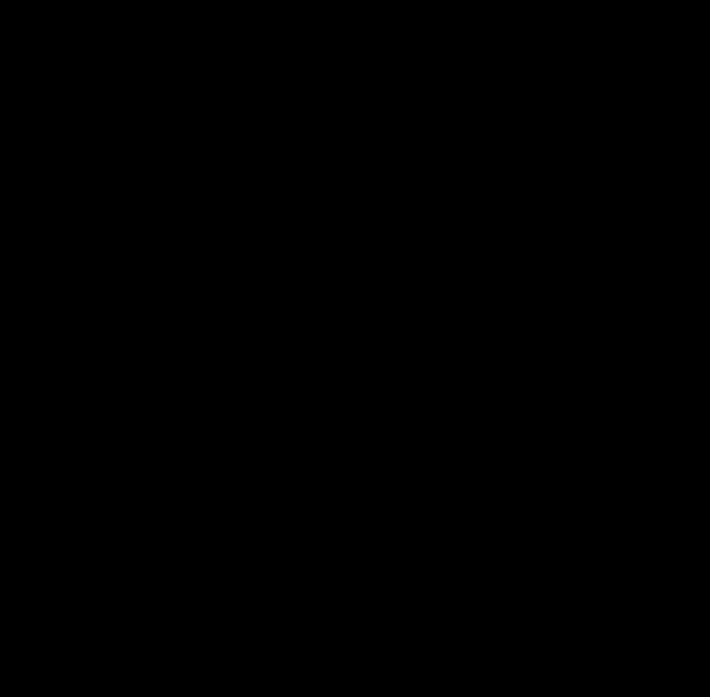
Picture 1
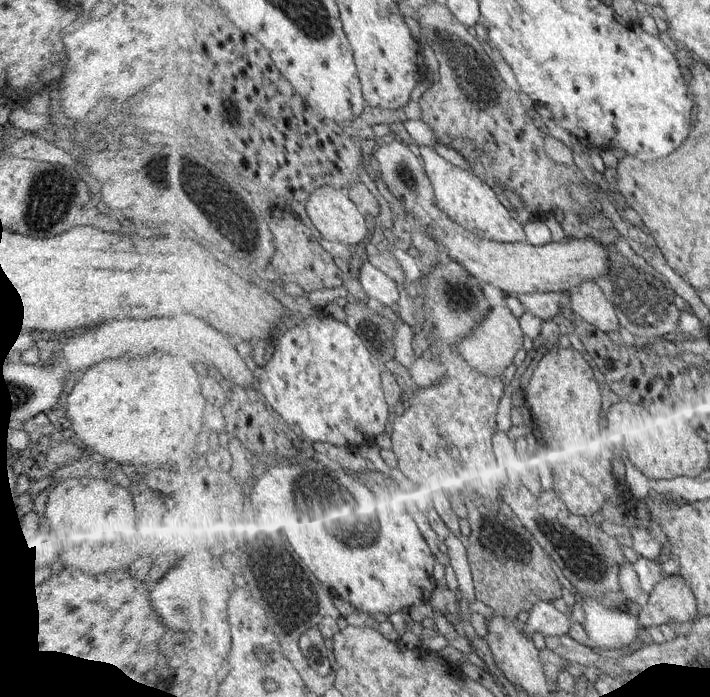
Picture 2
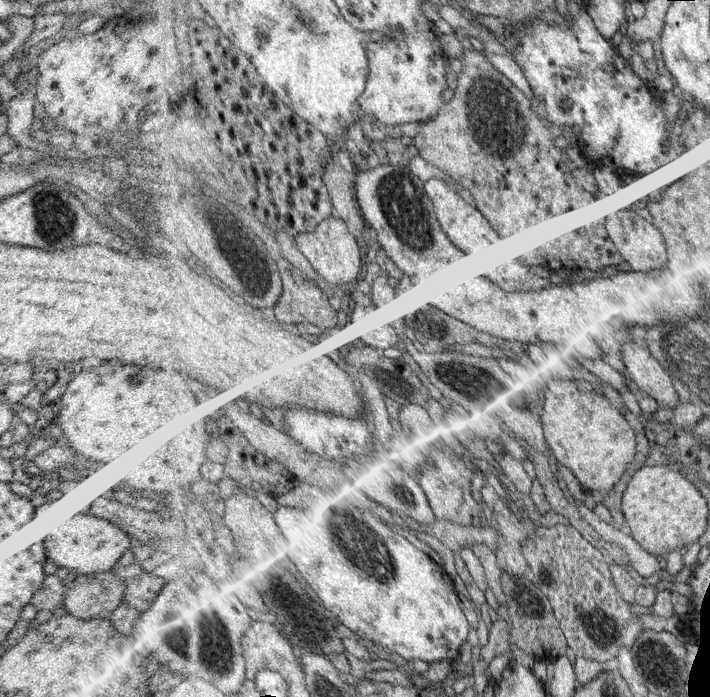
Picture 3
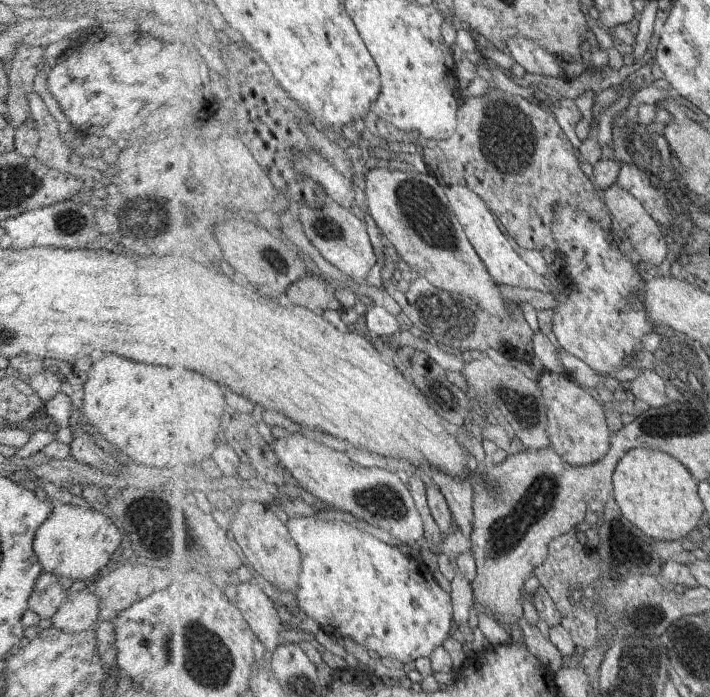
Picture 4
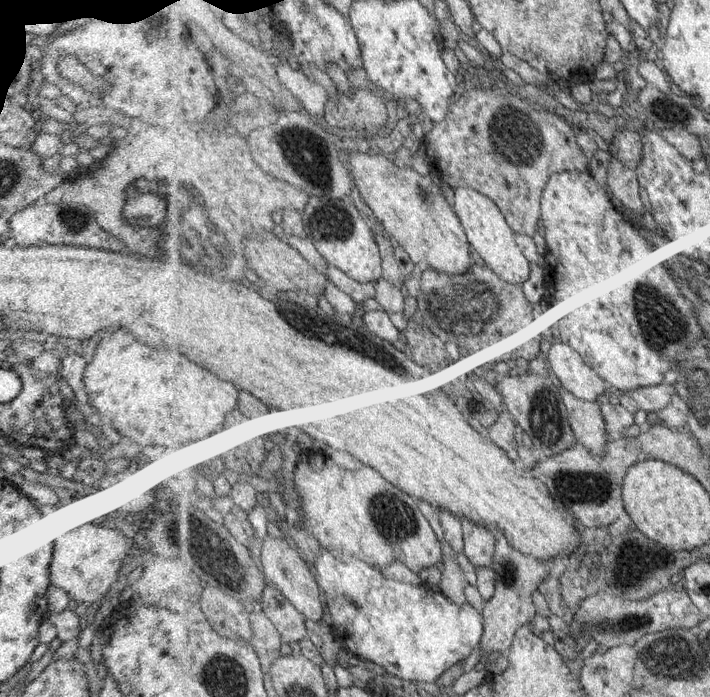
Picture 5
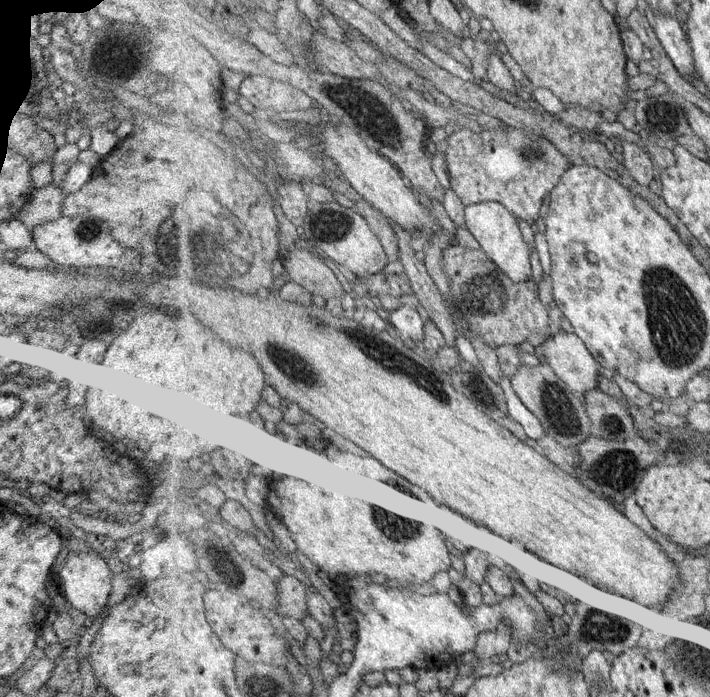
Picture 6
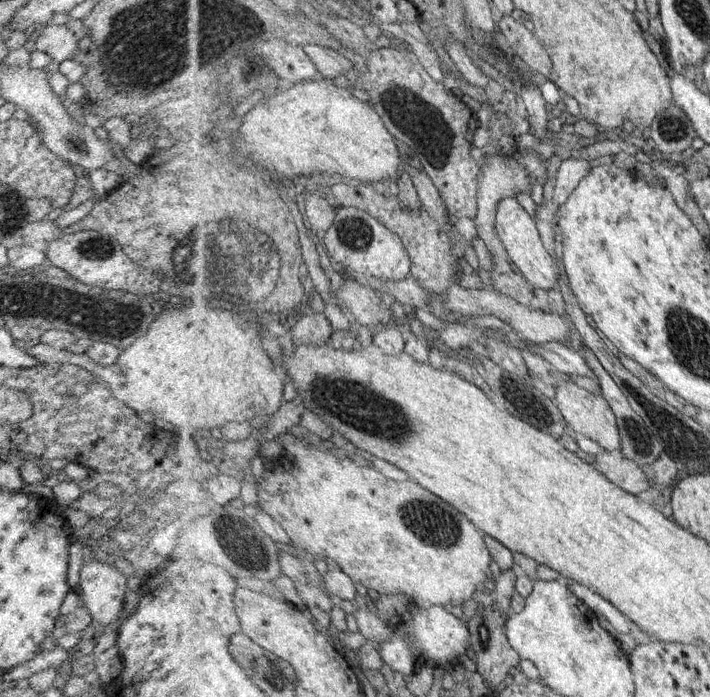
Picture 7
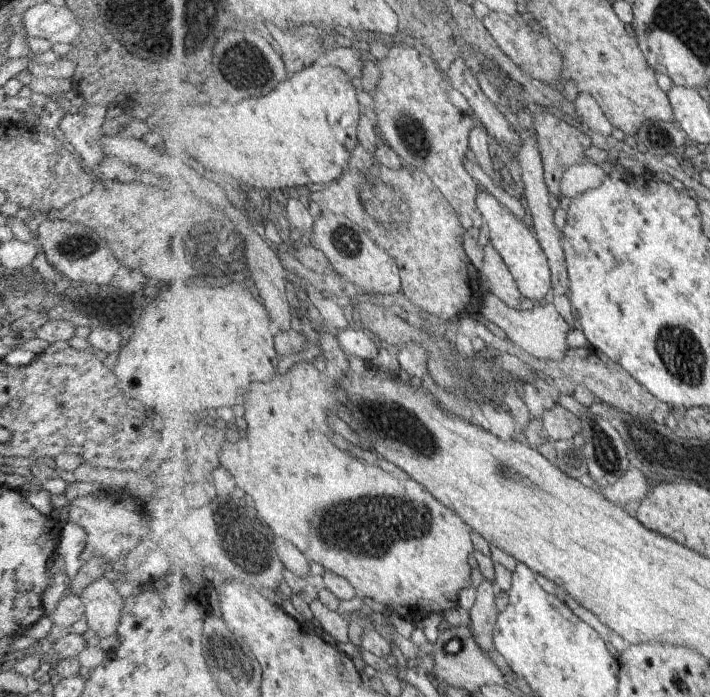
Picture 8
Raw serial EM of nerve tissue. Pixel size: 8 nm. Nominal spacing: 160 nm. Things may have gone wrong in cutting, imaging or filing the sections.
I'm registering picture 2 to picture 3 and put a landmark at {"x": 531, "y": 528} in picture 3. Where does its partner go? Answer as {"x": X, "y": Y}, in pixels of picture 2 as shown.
{"x": 528, "y": 476}

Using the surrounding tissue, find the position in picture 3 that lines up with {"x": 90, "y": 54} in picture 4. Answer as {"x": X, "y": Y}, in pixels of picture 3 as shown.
{"x": 81, "y": 45}

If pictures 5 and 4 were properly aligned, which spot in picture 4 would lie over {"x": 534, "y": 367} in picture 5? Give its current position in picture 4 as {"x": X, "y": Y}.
{"x": 532, "y": 363}

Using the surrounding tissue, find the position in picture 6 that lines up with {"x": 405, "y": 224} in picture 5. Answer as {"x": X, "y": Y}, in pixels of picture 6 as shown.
{"x": 403, "y": 223}

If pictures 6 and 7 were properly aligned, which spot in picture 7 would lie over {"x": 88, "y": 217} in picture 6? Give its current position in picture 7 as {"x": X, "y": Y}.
{"x": 98, "y": 233}

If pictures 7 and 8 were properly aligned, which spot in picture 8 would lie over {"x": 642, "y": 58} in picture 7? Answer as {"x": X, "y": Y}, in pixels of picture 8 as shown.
{"x": 626, "y": 57}

